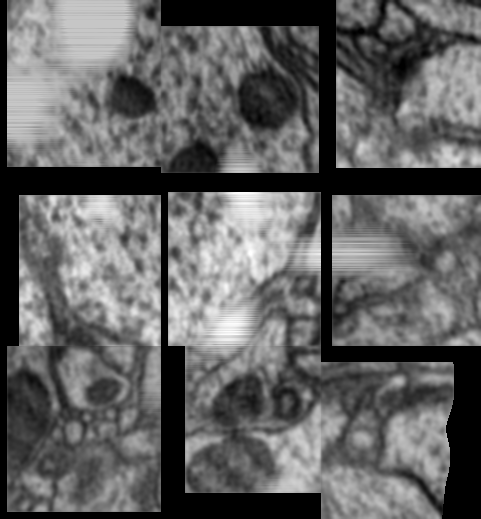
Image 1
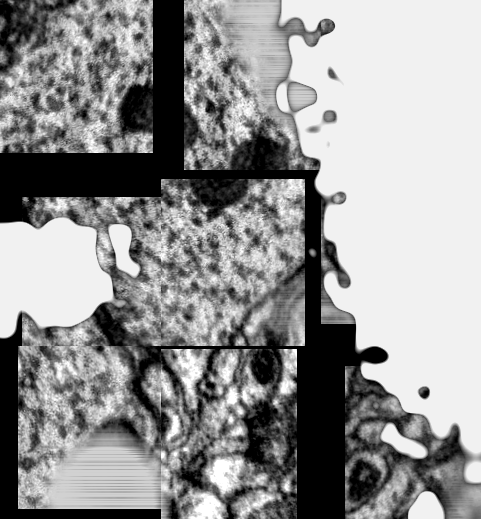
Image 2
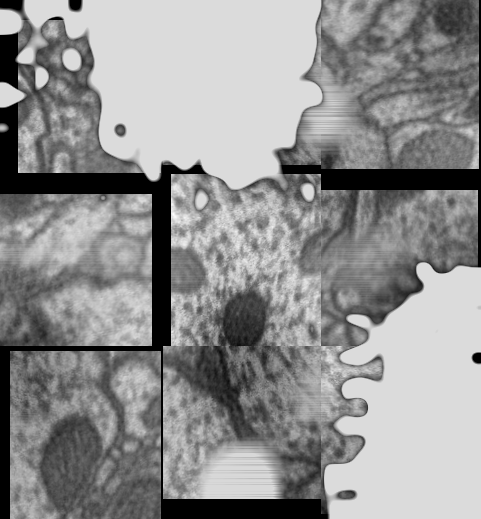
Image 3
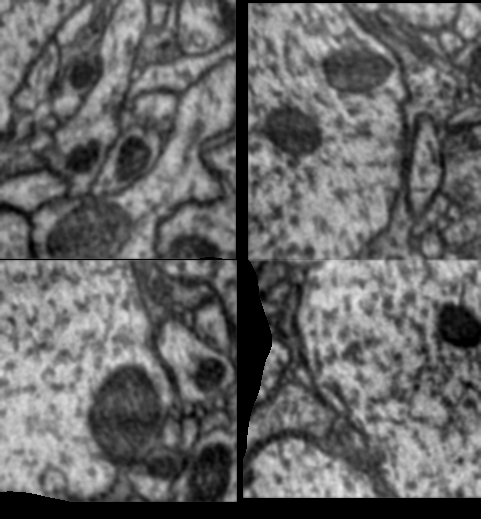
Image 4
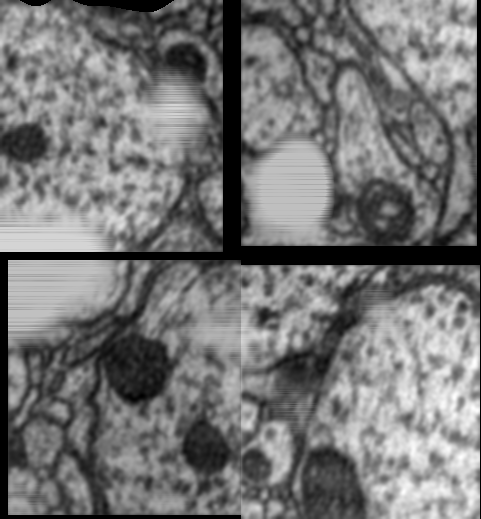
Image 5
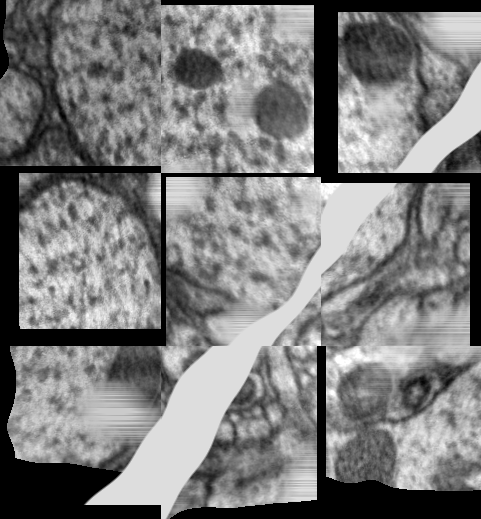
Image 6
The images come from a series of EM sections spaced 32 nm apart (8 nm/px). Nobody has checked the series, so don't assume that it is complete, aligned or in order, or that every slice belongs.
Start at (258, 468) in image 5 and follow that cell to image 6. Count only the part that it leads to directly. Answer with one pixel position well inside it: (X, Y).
(185, 358)

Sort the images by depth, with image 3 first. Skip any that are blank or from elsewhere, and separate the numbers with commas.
3, 2, 4, 1, 6, 5

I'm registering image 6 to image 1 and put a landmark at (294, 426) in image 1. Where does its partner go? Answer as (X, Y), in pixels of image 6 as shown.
(416, 415)

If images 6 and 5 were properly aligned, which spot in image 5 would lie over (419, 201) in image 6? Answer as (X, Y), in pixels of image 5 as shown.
(94, 494)

